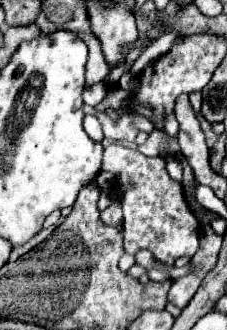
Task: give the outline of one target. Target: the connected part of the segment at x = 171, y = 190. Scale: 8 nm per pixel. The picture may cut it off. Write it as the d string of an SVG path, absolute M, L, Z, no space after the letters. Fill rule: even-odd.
M108 145L104 149L102 171L116 175L116 197L124 211L124 249L126 253L136 253L138 249L148 249L156 259L168 263L180 255L192 257L198 251L200 223L194 217L180 181L172 179L166 169L166 159L146 157L138 149L128 149L124 145Z

